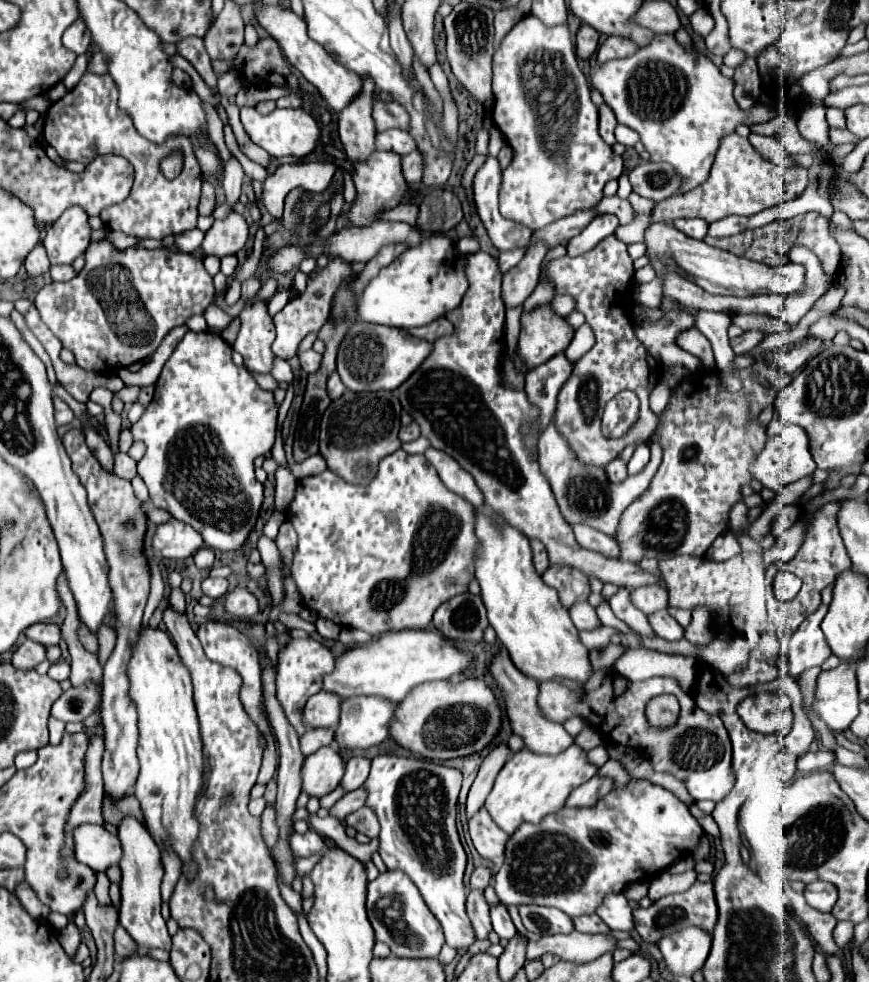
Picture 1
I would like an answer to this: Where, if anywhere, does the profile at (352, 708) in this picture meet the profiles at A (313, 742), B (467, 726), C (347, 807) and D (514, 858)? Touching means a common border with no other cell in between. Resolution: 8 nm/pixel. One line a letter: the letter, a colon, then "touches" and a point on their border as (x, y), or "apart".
A: touches (334, 737)
B: touches (393, 719)
C: apart
D: apart

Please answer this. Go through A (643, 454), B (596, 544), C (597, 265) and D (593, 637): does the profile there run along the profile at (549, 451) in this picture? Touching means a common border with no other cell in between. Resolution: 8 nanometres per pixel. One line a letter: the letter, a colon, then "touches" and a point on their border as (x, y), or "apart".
A: touches (647, 463)
B: touches (594, 529)
C: touches (572, 448)
D: apart

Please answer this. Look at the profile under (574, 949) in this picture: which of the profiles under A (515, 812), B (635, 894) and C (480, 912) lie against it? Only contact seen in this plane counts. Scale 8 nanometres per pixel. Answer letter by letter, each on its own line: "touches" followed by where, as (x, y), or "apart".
A: apart
B: apart
C: apart

